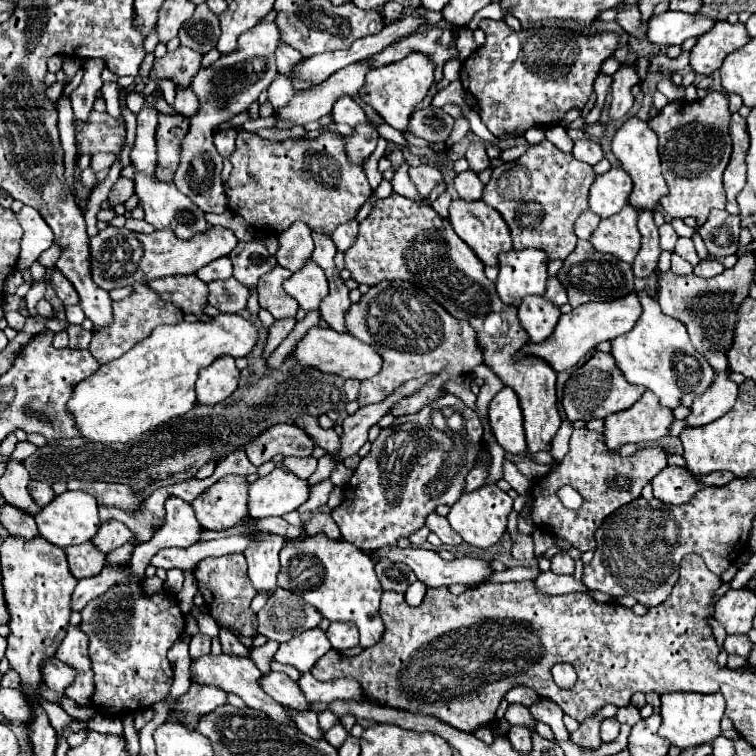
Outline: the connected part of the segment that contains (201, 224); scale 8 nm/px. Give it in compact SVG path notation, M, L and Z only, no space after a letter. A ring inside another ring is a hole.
M151 94L147 98L147 104L139 116L137 116L137 134L135 134L135 144L131 148L131 164L135 168L135 194L139 198L139 206L145 212L145 220L149 224L153 224L157 230L161 228L173 228L177 238L191 238L199 232L205 232L209 228L209 224L205 222L205 214L185 196L181 194L173 182L161 182L155 176L155 168L157 168L157 152L155 152L155 128L157 128L157 110L151 108L151 102L155 100L155 96ZM189 218L189 222L187 222Z

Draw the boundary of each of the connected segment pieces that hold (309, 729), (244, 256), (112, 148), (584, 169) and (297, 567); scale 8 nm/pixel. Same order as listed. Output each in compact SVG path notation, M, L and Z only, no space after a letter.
M285 708L285 711L293 718L293 722L297 724L297 728L303 732L303 734L307 734L307 736L311 736L311 738L315 738L315 740L323 740L325 736L323 736L323 730L319 728L319 722L317 722L317 714L315 712L293 712L290 708Z
M259 240L239 242L229 258L233 262L233 276L245 286L255 286L257 280L277 264L275 256L271 256Z
M91 112L89 122L75 122L79 154L121 152L125 142L125 124L107 112Z
M543 140L539 146L531 146L517 162L505 162L493 168L481 200L501 212L511 230L515 250L539 248L547 252L549 260L565 260L577 244L573 224L589 206L587 198L593 180L595 172L589 164L579 162L573 154L565 154L549 140Z
M315 534L315 536L303 536L297 542L287 542L281 548L281 572L277 578L277 584L289 592L297 592L303 600L307 600L311 606L315 606L327 620L339 620L339 622L353 622L359 628L361 634L361 646L369 648L371 644L379 642L385 626L379 616L379 600L381 600L381 584L375 576L375 562L365 556L359 548L345 540L331 540L327 536Z

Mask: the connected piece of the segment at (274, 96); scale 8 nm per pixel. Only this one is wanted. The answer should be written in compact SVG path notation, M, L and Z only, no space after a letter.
M277 76L269 86L269 102L273 104L273 108L285 106L293 98L293 94L297 94L297 92L293 90L291 80L285 76Z

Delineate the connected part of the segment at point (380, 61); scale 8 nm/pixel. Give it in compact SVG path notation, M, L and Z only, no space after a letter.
M429 28L425 32L415 32L407 38L401 38L397 42L389 44L389 48L367 58L367 62L371 68L379 68L379 66L387 66L391 62L399 62L411 52L425 52L431 56L431 60L437 64L435 84L439 84L443 78L443 72L441 72L443 62L447 58L457 58L457 48L453 44L453 32L447 28Z

